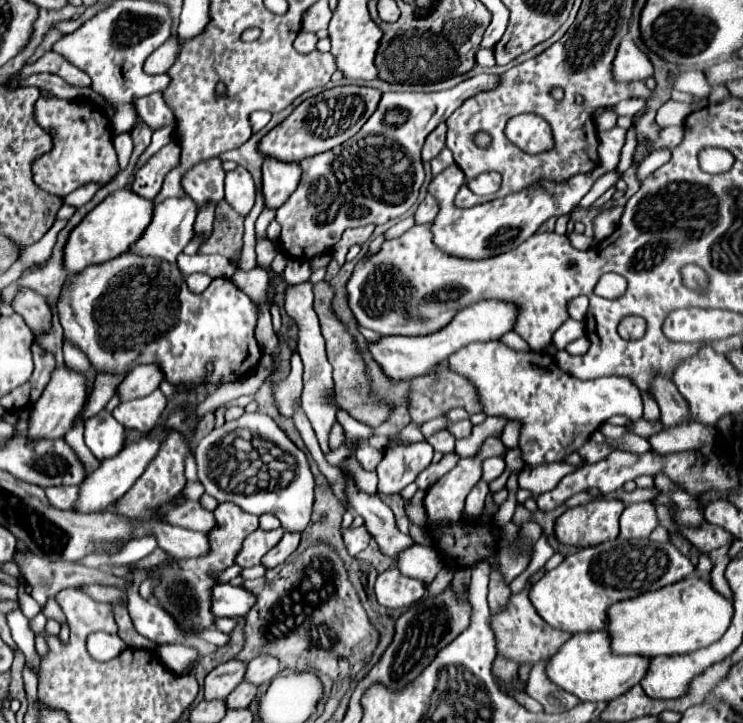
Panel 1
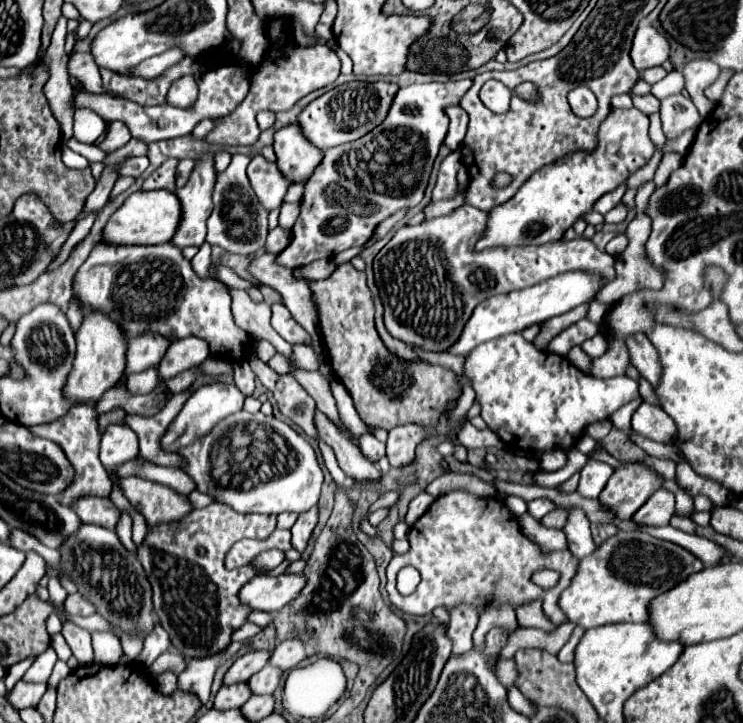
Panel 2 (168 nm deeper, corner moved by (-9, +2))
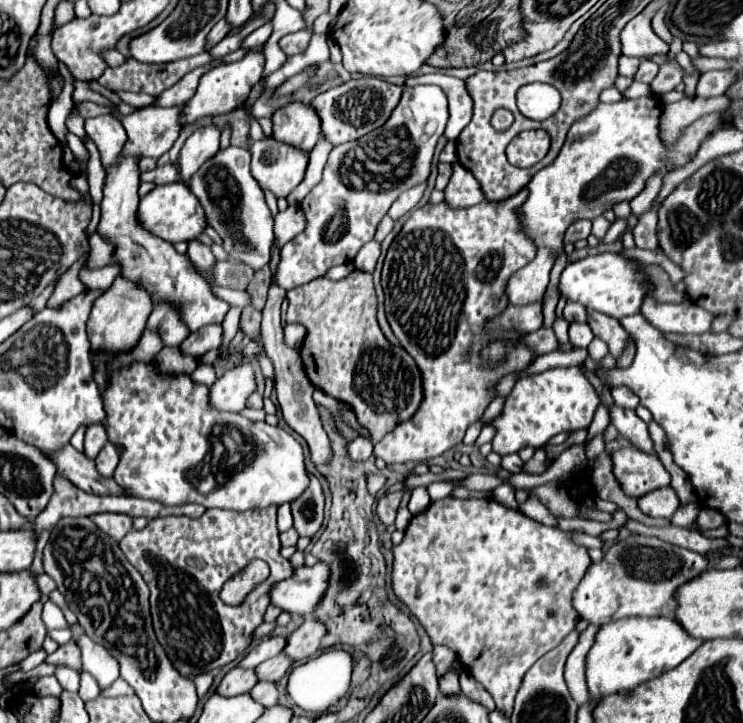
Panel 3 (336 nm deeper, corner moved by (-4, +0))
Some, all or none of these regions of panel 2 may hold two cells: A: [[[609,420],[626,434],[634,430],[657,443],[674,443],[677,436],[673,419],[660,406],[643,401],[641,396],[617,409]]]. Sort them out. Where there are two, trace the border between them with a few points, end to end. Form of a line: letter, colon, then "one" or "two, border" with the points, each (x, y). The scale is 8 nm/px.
A: two, border (643, 402), (630, 416), (631, 429)

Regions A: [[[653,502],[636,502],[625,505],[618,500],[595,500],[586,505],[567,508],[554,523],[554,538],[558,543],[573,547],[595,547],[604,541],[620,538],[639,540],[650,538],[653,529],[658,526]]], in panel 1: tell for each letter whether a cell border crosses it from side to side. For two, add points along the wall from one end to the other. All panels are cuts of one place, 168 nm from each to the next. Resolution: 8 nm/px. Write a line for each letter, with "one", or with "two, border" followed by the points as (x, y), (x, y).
A: two, border (625, 505), (619, 516), (618, 537)

